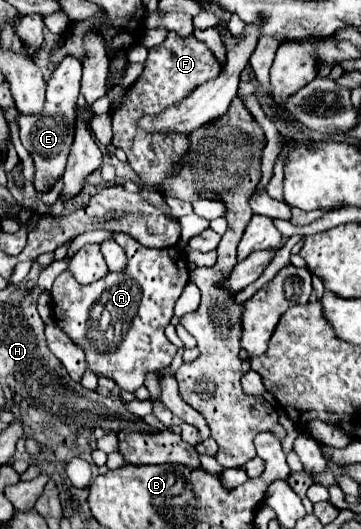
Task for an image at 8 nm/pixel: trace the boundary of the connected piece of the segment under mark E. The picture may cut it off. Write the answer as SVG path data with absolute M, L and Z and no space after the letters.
M65 57L53 71L49 83L47 83L47 101L45 109L39 115L21 115L19 117L19 133L21 143L25 149L33 155L35 161L35 189L37 191L49 191L57 177L63 175L69 147L73 143L75 133L75 105L79 97L79 79L81 79L81 61L77 57Z

